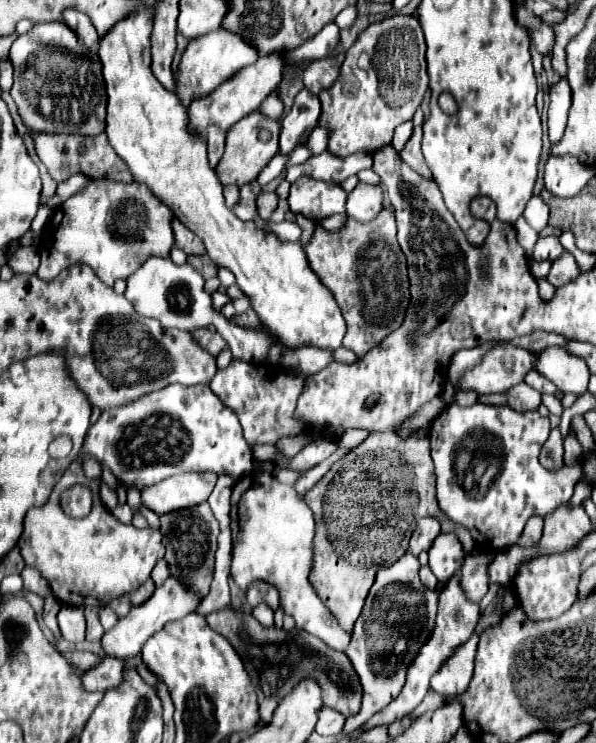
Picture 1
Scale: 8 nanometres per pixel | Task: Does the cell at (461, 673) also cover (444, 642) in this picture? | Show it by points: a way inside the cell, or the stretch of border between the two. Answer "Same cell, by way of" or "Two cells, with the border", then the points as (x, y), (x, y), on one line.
Two cells, with the border (430, 688), (431, 677), (446, 659), (446, 656), (449, 656), (450, 652), (453, 652), (458, 644), (465, 643), (474, 632)

